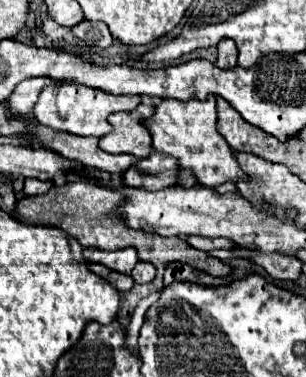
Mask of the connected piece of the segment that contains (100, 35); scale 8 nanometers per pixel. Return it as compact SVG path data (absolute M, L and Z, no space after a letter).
M83 20L81 24L73 26L71 28L73 34L83 40L85 44L89 46L99 46L99 48L109 48L111 42L113 42L113 36L109 32L109 28L103 24L103 22L89 22L89 20Z

